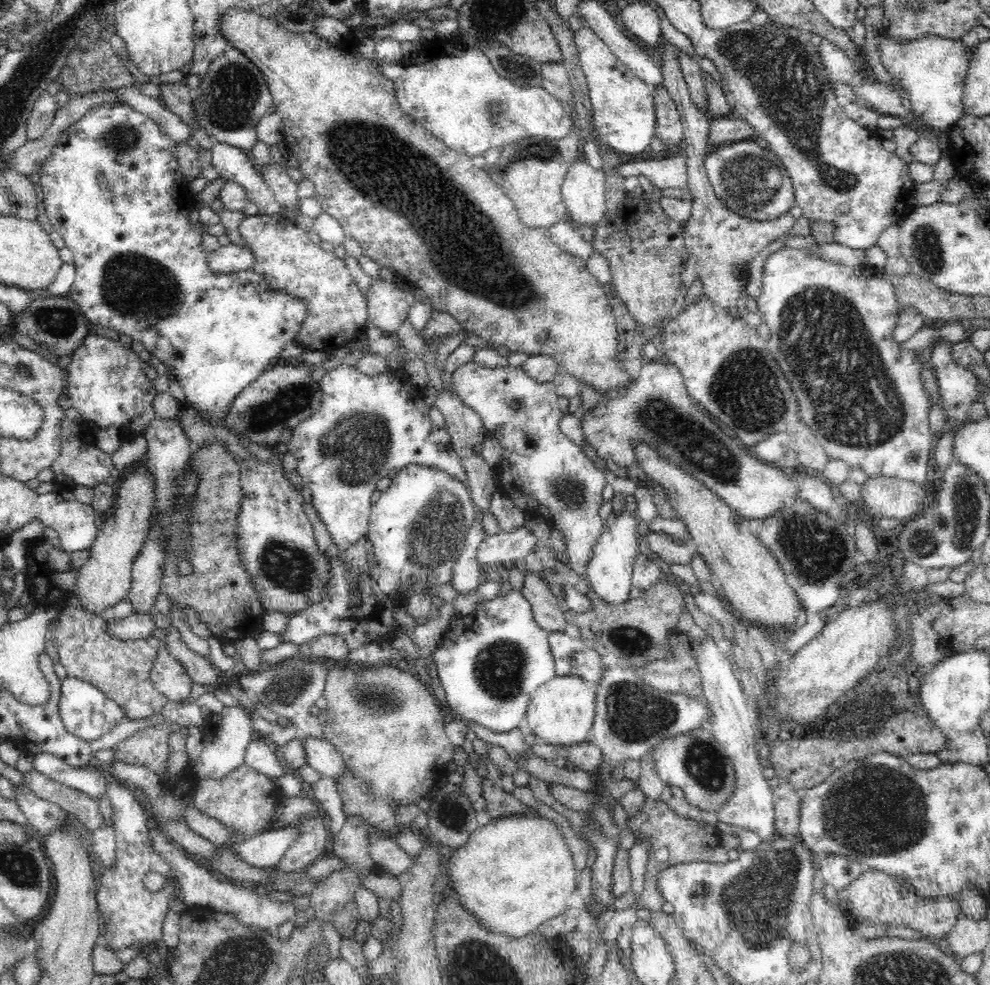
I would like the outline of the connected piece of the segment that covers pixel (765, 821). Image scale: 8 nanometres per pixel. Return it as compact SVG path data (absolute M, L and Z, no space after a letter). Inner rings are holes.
M707 636L706 639L695 645L694 652L701 674L704 698L707 700L708 709L712 712L714 730L710 729L710 731L714 732L716 740L725 748L726 754L733 762L736 775L734 792L732 792L730 800L716 810L716 816L719 822L751 830L762 838L765 836L766 842L772 841L777 836L774 824L774 795L772 787L762 773L765 766L760 764L758 751L754 751L753 748L755 717L750 711L750 701L734 677L732 667L724 654L723 644L716 644L712 638Z

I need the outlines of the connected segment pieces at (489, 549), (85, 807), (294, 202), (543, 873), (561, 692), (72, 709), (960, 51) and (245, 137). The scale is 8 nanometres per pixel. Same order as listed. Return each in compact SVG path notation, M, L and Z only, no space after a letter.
M525 525L513 532L501 531L492 536L486 535L476 552L478 566L512 565L516 560L532 554L539 544L541 540Z
M34 769L23 774L23 782L27 789L38 797L49 800L62 810L74 814L78 823L86 830L95 831L107 826L98 802L88 794L56 782Z
M273 161L258 169L276 202L283 208L298 211L301 198L298 197L297 183Z
M508 815L478 827L465 846L450 850L448 872L444 881L448 891L457 896L466 910L478 923L490 932L511 938L524 938L537 932L537 928L567 909L567 901L577 888L576 864L572 852L564 840L562 831L552 820L538 815Z
M556 675L539 686L532 695L527 710L527 721L532 733L548 744L567 747L588 740L596 714L596 688L579 676Z
M66 677L62 680L61 695L58 702L60 717L70 734L88 741L98 740L100 736L108 734L115 724L124 720L125 714L122 708L113 700L110 700L104 692L100 692L95 686L84 680Z
M883 30L880 38L882 65L892 78L902 83L911 100L913 112L934 129L949 130L961 117L962 88L968 74L971 51L961 40L946 39L938 35L925 35L920 39L896 40L886 37Z
M232 47L229 51L218 56L210 64L210 68L201 76L202 82L198 84L198 96L192 102L194 117L196 117L198 125L203 130L201 135L211 137L214 142L226 143L250 152L252 146L258 142L256 126L262 120L262 116L266 116L270 112L268 108L273 104L273 98L263 74L257 66L254 66L253 62L250 62L249 58L246 58L239 50Z

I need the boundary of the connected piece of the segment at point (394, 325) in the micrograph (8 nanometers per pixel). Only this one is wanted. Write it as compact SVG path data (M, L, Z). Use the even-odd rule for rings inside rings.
M372 280L367 294L367 316L384 335L396 338L409 310L408 292L396 280Z

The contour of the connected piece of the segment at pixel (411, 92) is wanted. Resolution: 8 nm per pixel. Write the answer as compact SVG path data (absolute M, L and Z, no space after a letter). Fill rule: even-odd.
M474 48L456 50L452 52L452 56L431 56L422 64L413 62L412 66L406 66L404 74L395 80L394 90L400 109L416 126L423 126L448 148L472 158L484 157L488 148L501 149L520 139L537 137L538 140L560 140L566 138L574 126L569 111L564 110L564 105L553 94L542 86L523 87L502 78L488 57Z

